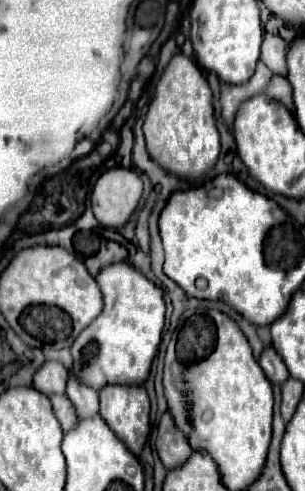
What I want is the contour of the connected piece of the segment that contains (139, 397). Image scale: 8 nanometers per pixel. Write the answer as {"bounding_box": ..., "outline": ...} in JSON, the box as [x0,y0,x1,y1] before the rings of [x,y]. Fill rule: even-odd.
{"bounding_box":[100,386,150,454],"outline":[[[106,386],[100,390],[100,416],[124,440],[132,454],[140,454],[150,430],[150,400],[134,386]]]}

